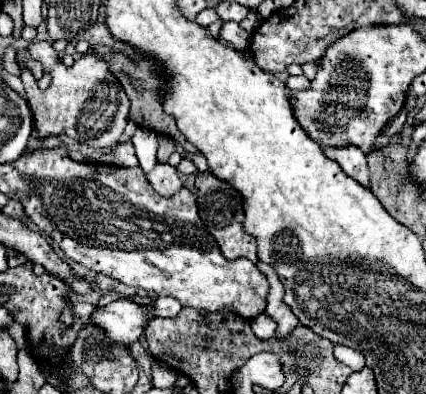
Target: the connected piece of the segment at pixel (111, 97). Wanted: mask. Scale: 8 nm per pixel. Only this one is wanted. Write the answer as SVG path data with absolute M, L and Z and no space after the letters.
M33 42L27 50L19 50L17 58L37 58L43 64L43 70L51 70L53 76L51 86L47 90L39 90L37 80L31 78L31 72L21 72L25 100L31 106L33 126L39 138L63 134L97 150L109 150L117 146L117 140L121 138L129 120L129 98L127 94L123 94L123 88L115 82L113 74L107 70L107 64L103 60L99 60L95 54L85 54L71 68L67 68L57 58L57 52L49 42Z

